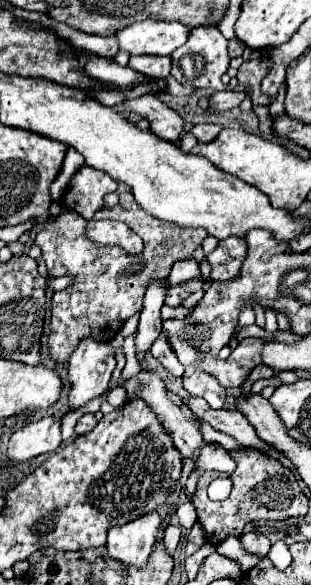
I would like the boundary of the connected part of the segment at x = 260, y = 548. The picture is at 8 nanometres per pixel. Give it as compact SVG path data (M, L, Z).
M244 533L240 537L240 541L242 541L242 547L246 551L250 551L250 553L254 553L258 557L264 557L268 553L268 549L270 549L268 537L266 535L260 535L260 533Z

